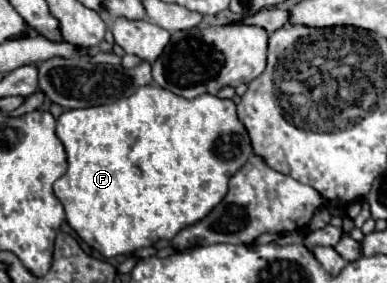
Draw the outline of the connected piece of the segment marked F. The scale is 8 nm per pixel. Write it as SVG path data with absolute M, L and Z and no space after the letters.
M143 85L131 97L123 97L123 99L119 99L115 103L109 103L109 105L97 105L97 107L87 107L87 109L65 111L57 119L57 137L65 145L69 167L67 167L67 173L53 183L53 193L63 203L65 213L67 213L67 221L77 231L77 235L87 245L91 245L95 251L99 251L105 257L131 255L133 251L137 251L141 247L149 247L149 245L157 243L159 239L173 239L181 229L185 229L185 227L201 221L215 205L219 205L223 201L223 197L227 193L229 179L245 165L245 161L253 153L247 129L237 119L235 103L231 99L219 99L215 95L209 95L209 93L199 95L195 99L185 99L181 95L171 93L169 89L159 87L159 85Z

